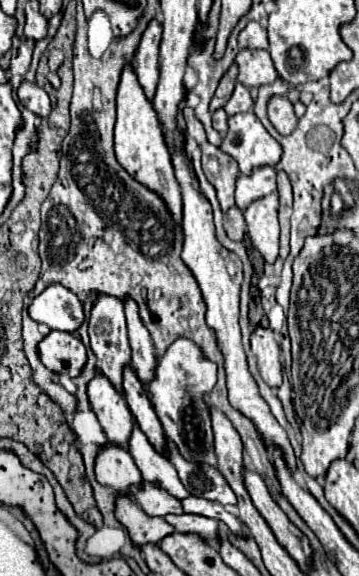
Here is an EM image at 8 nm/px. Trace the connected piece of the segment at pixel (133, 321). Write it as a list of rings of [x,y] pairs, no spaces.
[[[126,298],[124,310],[126,310],[126,320],[128,320],[128,338],[130,338],[130,346],[132,346],[132,368],[138,376],[138,380],[142,382],[144,390],[148,392],[148,386],[154,380],[154,370],[156,370],[152,338],[150,338],[148,330],[144,330],[144,324],[140,322],[136,302]]]

